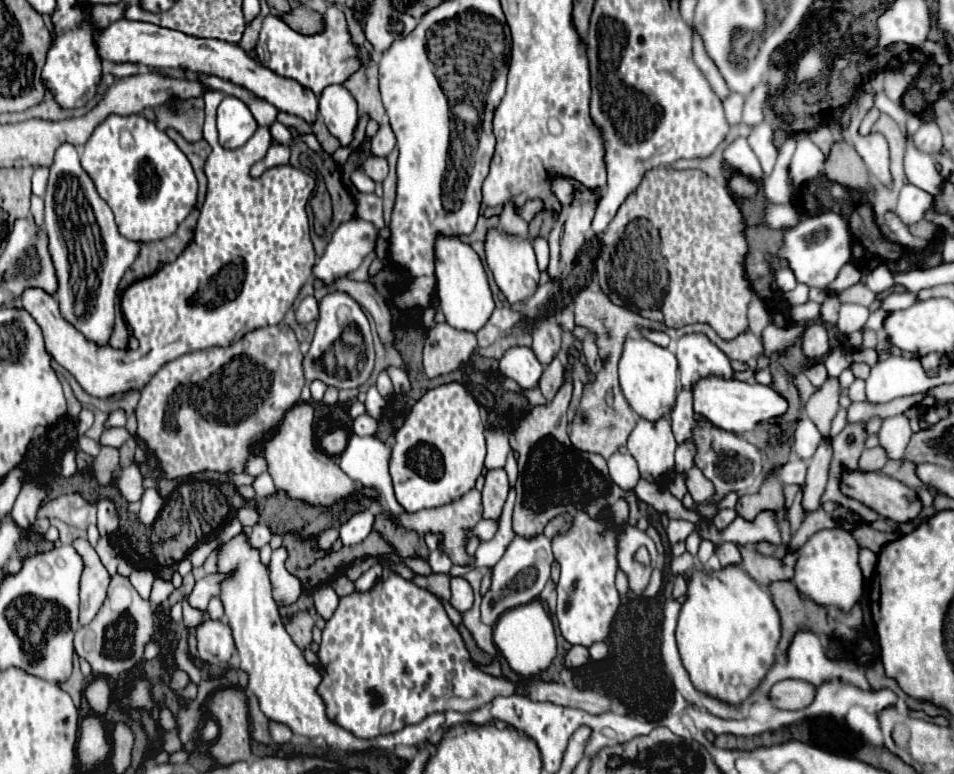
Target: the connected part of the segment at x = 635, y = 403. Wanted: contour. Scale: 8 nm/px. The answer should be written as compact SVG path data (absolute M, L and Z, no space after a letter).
M632 338L624 344L624 356L618 364L622 392L636 414L656 422L670 414L678 392L678 360L668 348L660 348L646 338Z

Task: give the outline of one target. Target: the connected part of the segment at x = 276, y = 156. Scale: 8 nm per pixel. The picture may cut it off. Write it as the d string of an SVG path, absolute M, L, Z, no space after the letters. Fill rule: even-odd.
M274 142L274 144L268 148L266 156L252 166L250 176L252 176L252 178L258 178L258 176L260 176L264 170L268 170L268 168L274 168L274 166L280 166L280 164L288 164L288 158L290 158L290 148L284 146L284 144L276 144L276 142Z

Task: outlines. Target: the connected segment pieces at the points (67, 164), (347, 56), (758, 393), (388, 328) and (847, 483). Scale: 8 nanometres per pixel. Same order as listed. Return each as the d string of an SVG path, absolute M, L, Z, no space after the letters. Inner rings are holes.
M64 142L56 150L54 164L50 166L50 178L48 178L46 196L44 196L44 226L48 234L48 252L50 252L54 270L56 270L56 280L58 280L58 290L54 296L58 300L60 314L78 332L82 332L86 340L94 342L96 346L108 346L110 334L114 330L114 304L116 304L118 284L124 272L132 266L132 262L140 254L142 244L128 240L118 232L110 206L100 198L100 194L96 192L94 180L86 174L86 170L80 164L78 148L68 142ZM70 218L80 218L80 222L72 224L70 228Z
M332 4L328 6L324 14L324 32L316 36L302 36L288 28L286 22L282 22L278 16L268 14L262 20L260 38L256 44L258 62L272 72L292 78L300 82L304 88L310 88L314 94L320 92L320 88L326 88L328 84L342 84L356 68L358 68L358 48L350 40L350 32L346 28L344 14Z
M712 376L708 380L700 380L700 384L696 384L694 404L696 404L698 414L712 420L712 424L716 424L718 428L724 428L724 430L730 430L736 434L756 432L762 422L784 416L788 410L788 400L782 394L778 394L772 386L748 384L748 382L740 382L740 380L716 380Z
M340 278L332 286L336 290L342 290L342 292L350 294L360 306L364 306L372 314L382 346L386 350L392 348L394 346L394 336L396 336L394 334L392 310L390 310L390 304L376 292L376 288L370 282L354 282L354 280L348 280L348 278Z
M854 470L854 472L844 472L842 476L842 484L840 484L842 492L854 500L860 500L864 502L866 506L874 508L880 516L888 518L888 520L894 520L894 522L910 522L914 520L920 510L922 510L922 502L916 494L914 488L908 488L906 484L890 478L890 476L882 476L882 474L876 474L876 472L860 472L860 470Z

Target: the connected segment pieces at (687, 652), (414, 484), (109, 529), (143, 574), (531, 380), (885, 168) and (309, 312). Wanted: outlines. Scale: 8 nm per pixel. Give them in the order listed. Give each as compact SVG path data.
M736 566L722 568L720 572L694 572L688 580L686 602L680 610L676 642L694 688L706 696L718 698L720 702L740 706L760 686L776 658L776 646L780 642L780 616L772 602L772 594Z
M444 384L434 390L428 390L412 408L404 426L396 432L396 444L392 446L390 456L390 478L394 484L394 496L406 512L418 512L422 508L436 508L460 500L470 492L484 468L486 442L484 442L484 424L476 400L468 390L458 384Z
M110 500L98 502L98 530L102 536L112 534L118 528L118 514Z
M136 568L136 570L132 570L128 580L144 600L150 598L150 590L152 590L152 584L154 584L154 572L152 570Z
M510 348L500 360L500 372L506 378L516 380L520 388L532 390L538 388L544 366L536 360L530 348Z
M868 134L856 140L856 150L862 156L864 164L872 172L872 176L884 186L892 188L892 174L890 174L890 152L888 142L882 134Z
M312 296L304 298L300 302L300 306L296 308L296 322L298 324L306 324L306 322L314 320L316 316L318 316L318 302Z

